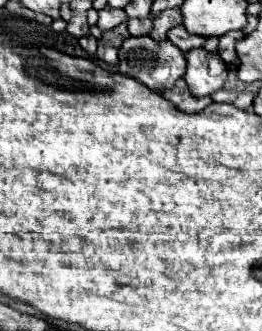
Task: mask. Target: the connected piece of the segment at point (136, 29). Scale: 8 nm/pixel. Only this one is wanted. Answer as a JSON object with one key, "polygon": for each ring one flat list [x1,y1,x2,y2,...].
{"polygon":[[129,19,128,31,131,36,144,36,149,35,152,30,152,20,146,19]]}

